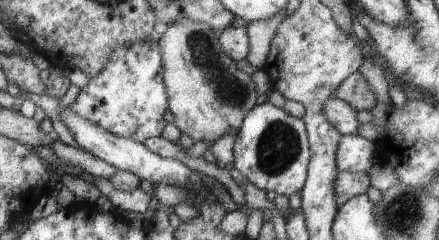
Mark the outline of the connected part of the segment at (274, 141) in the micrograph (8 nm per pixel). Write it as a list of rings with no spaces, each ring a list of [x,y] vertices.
[[[261,100],[243,118],[233,144],[234,167],[264,192],[279,192],[289,197],[302,190],[307,178],[311,152],[304,121],[283,108]]]

